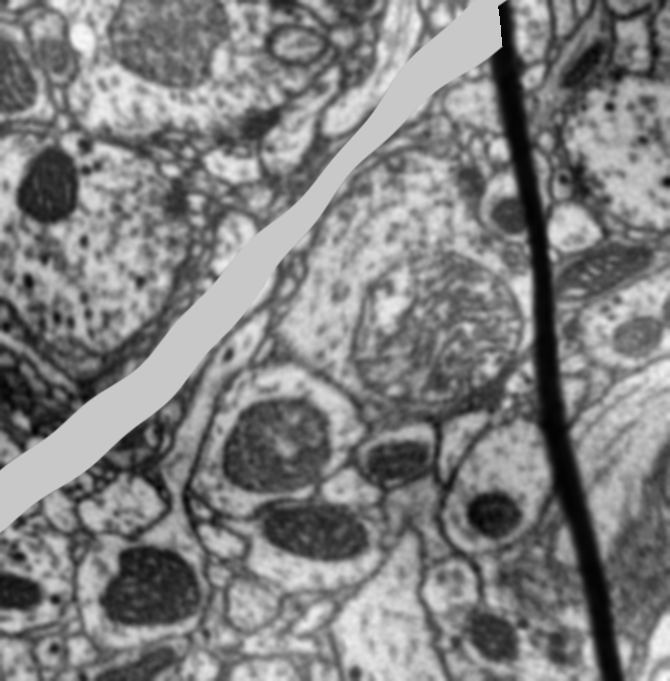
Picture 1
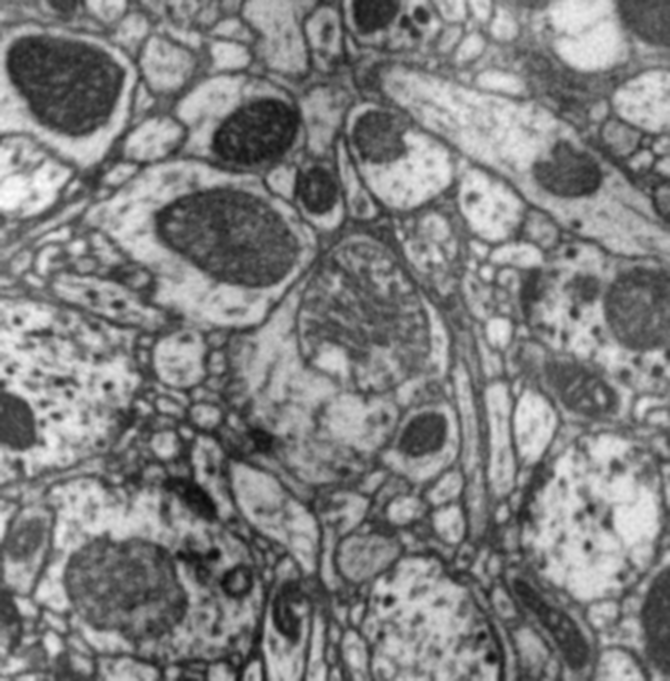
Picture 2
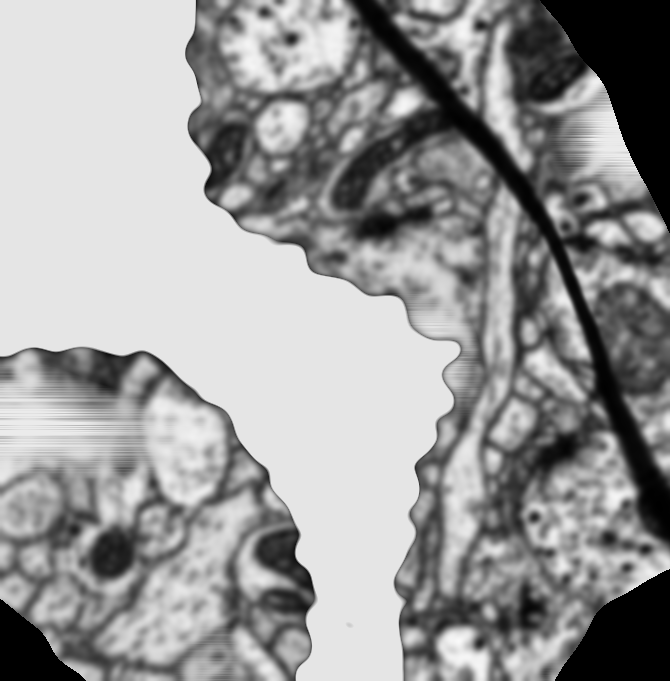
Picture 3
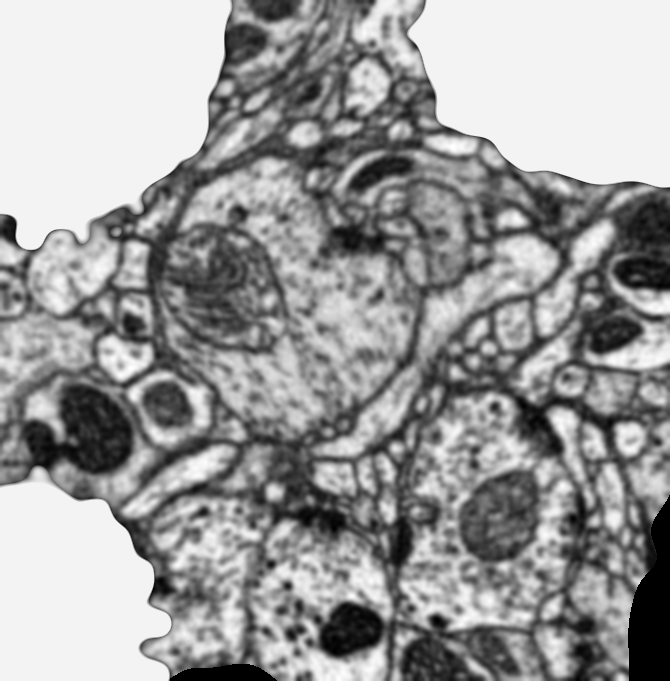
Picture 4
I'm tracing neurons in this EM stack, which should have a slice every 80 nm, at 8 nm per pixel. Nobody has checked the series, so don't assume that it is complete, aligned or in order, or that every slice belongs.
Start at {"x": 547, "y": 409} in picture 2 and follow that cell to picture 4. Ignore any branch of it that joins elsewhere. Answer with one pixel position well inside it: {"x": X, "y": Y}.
{"x": 366, "y": 90}

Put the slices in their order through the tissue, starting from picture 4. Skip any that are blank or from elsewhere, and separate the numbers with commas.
4, 3, 1, 2

